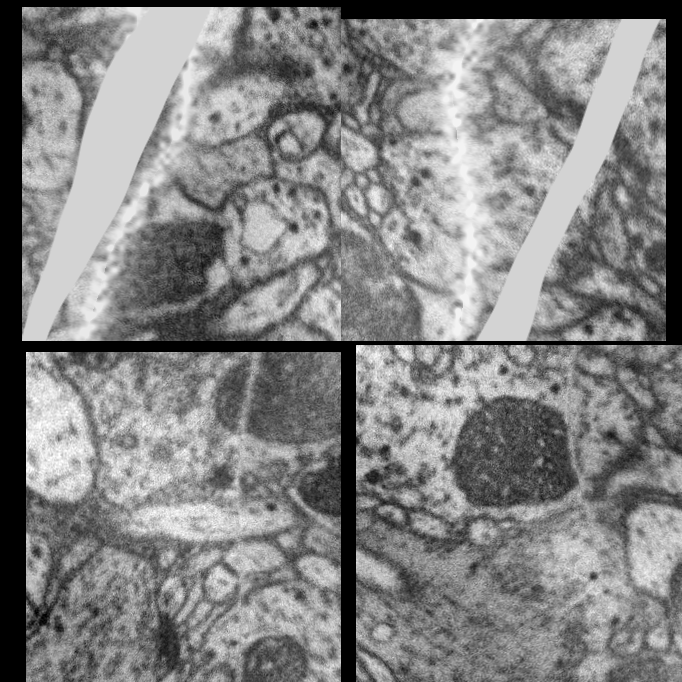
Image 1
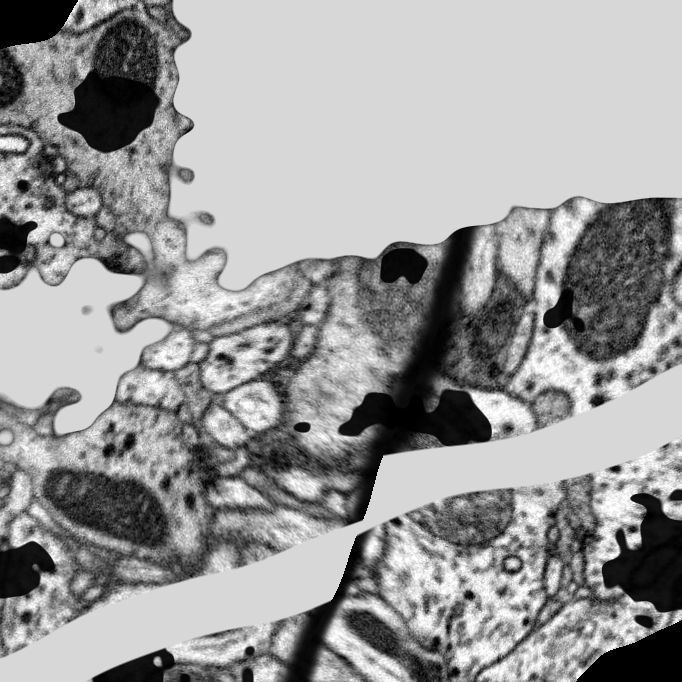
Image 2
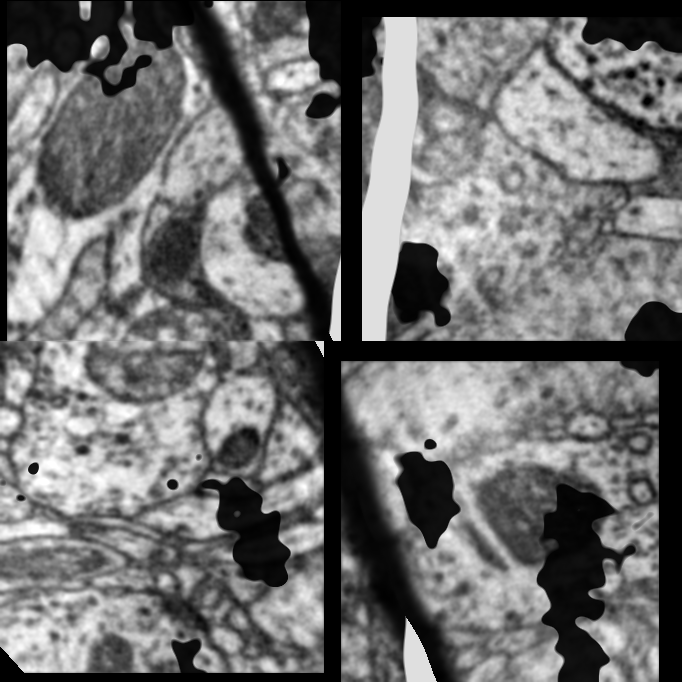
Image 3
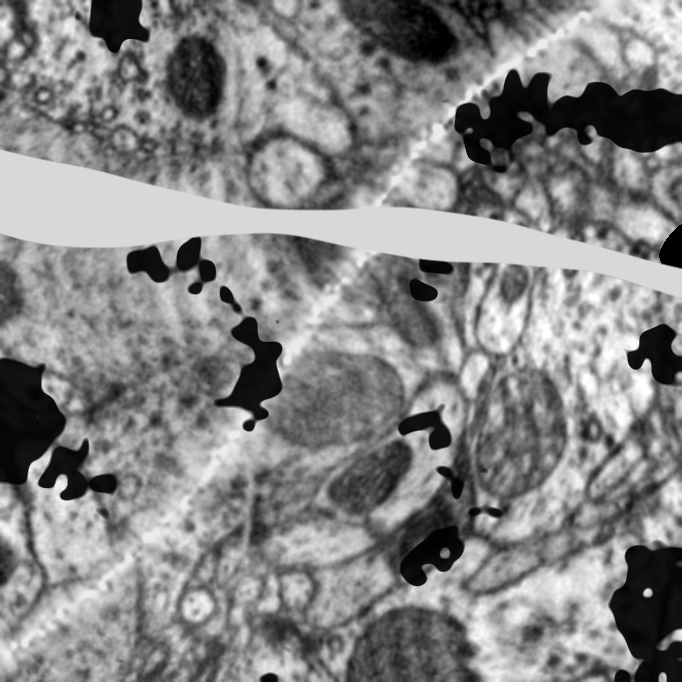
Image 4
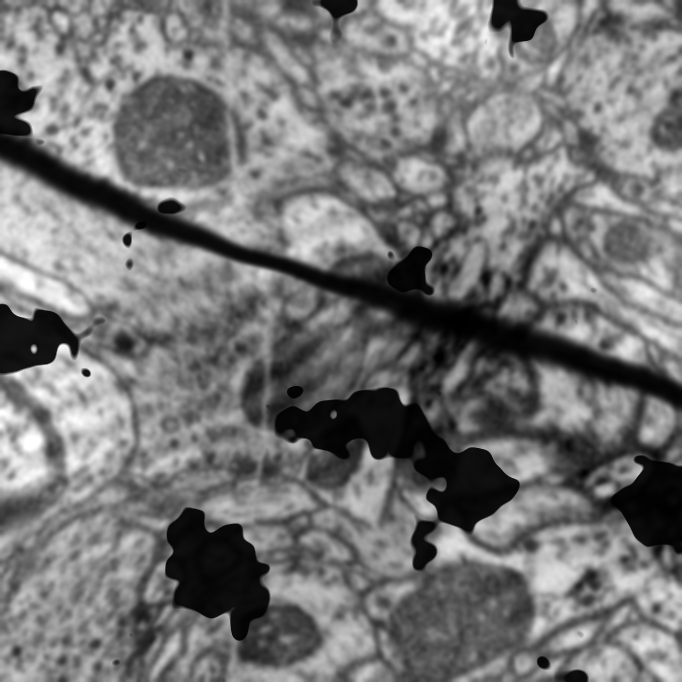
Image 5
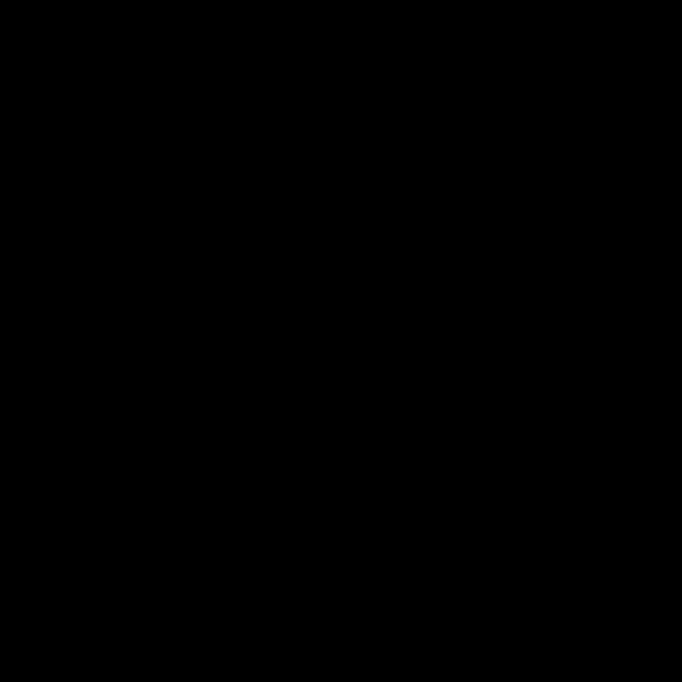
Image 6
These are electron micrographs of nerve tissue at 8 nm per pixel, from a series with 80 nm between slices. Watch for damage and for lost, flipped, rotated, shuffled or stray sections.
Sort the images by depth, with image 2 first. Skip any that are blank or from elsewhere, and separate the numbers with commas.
2, 4, 3, 5, 1

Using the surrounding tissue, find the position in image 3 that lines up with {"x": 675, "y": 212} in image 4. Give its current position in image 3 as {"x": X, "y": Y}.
{"x": 67, "y": 544}

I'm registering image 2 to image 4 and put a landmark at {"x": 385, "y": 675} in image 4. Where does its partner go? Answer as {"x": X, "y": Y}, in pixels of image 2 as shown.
{"x": 615, "y": 263}

